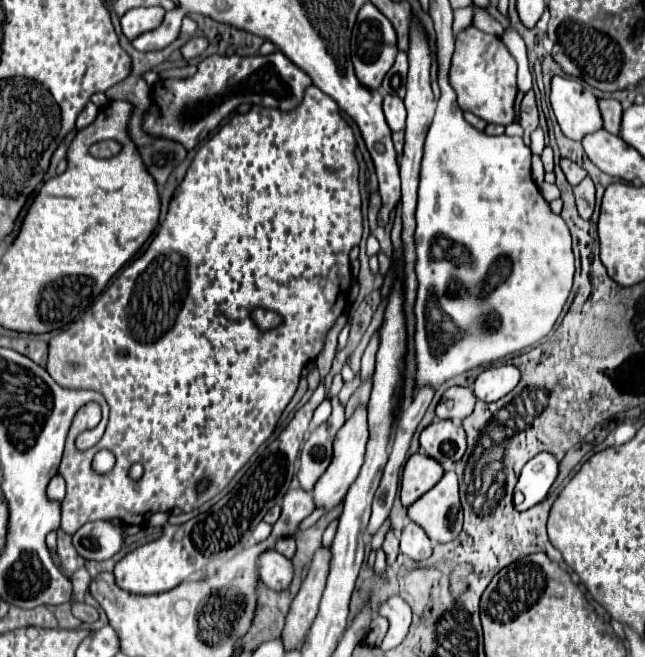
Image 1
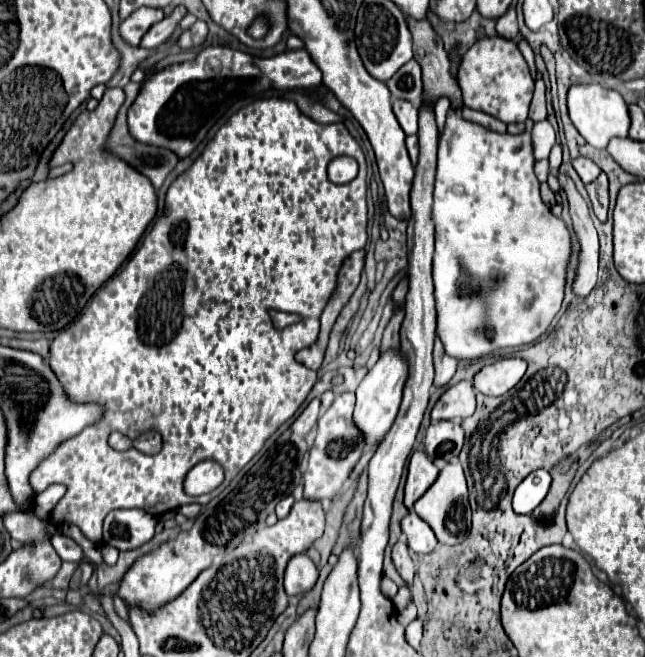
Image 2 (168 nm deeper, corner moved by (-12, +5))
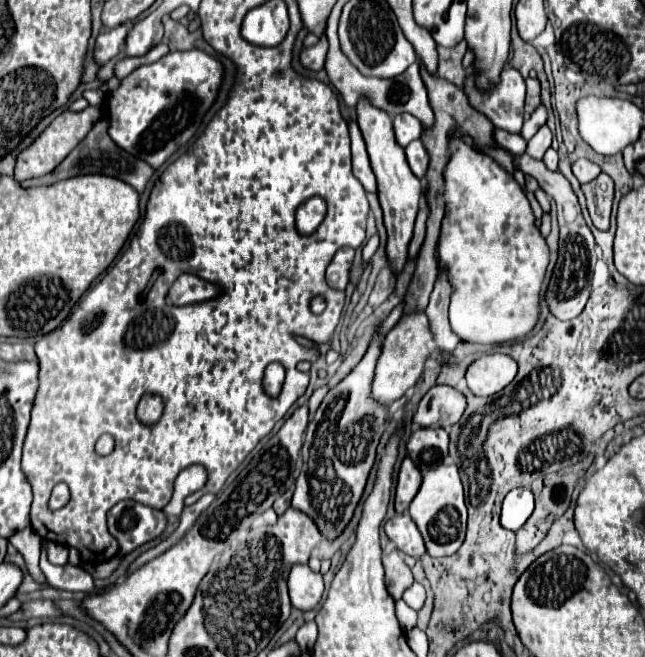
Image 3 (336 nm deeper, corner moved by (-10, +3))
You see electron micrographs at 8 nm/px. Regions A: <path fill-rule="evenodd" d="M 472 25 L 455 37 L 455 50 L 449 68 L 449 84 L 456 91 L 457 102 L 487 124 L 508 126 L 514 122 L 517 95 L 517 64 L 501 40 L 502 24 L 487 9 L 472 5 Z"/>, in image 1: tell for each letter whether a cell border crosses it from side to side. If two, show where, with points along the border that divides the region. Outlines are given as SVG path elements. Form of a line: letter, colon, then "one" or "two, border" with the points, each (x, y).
A: two, border (472, 25), (486, 32), (500, 37)

